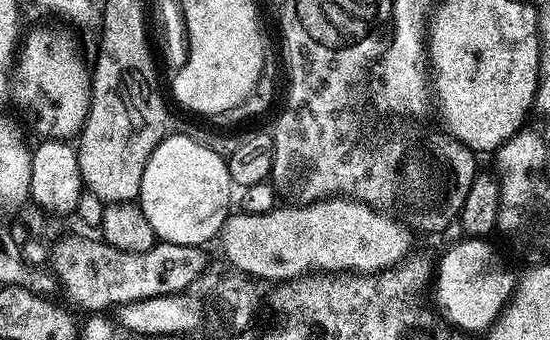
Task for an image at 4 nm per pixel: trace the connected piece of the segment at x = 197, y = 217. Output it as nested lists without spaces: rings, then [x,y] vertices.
[[[184,132],[166,135],[153,149],[151,159],[147,159],[147,167],[143,171],[143,183],[141,184],[141,195],[139,204],[143,215],[147,215],[147,223],[151,223],[154,234],[160,240],[179,243],[180,245],[196,245],[198,247],[208,246],[208,241],[218,236],[229,218],[231,206],[234,204],[235,186],[229,178],[229,166],[226,158],[215,155],[203,143],[185,136]]]

